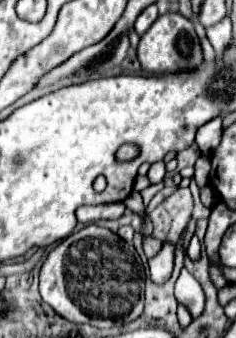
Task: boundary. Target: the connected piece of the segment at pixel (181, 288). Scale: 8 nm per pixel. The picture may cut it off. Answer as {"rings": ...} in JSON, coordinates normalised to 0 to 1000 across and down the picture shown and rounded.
{"rings":[[[771,796],[754,831],[746,831],[746,861],[737,879],[763,902],[780,902],[805,926],[814,944],[847,938],[864,926],[864,902],[873,902],[873,873],[856,861],[856,843],[788,802]]]}

